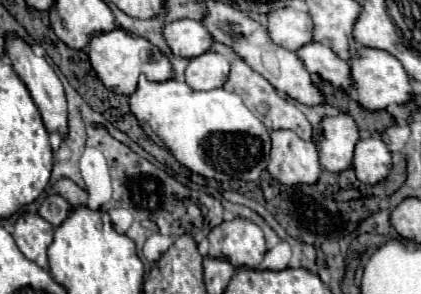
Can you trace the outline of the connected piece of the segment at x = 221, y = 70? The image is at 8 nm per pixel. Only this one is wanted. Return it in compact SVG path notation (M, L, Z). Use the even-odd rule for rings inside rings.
M213 51L193 57L187 65L187 71L185 71L187 85L193 89L199 89L199 91L223 87L223 83L227 81L227 75L229 75L227 59L219 53L213 53Z

